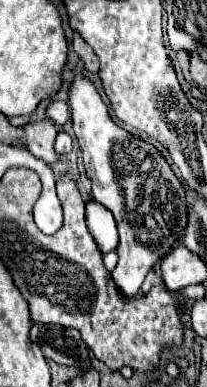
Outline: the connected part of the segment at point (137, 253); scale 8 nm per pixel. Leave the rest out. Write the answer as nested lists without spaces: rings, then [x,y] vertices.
[[[85,76],[73,80],[69,106],[73,112],[73,130],[83,150],[85,172],[91,180],[93,200],[105,206],[117,222],[119,262],[111,274],[119,290],[127,298],[133,298],[153,264],[181,244],[189,216],[187,192],[163,154],[149,140],[123,130],[107,116],[107,106]]]

